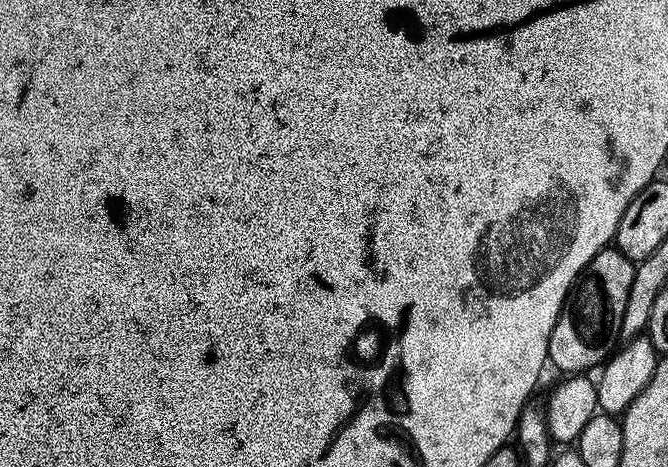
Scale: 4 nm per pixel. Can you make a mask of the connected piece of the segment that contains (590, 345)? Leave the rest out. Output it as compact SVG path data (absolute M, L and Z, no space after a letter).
M605 250L590 262L588 269L576 281L576 286L564 303L564 313L554 326L554 334L550 338L548 359L551 367L557 368L560 374L588 374L591 368L599 369L612 359L621 347L620 335L624 332L624 319L628 316L628 307L632 304L632 287L636 284L637 265L627 260L619 250Z

